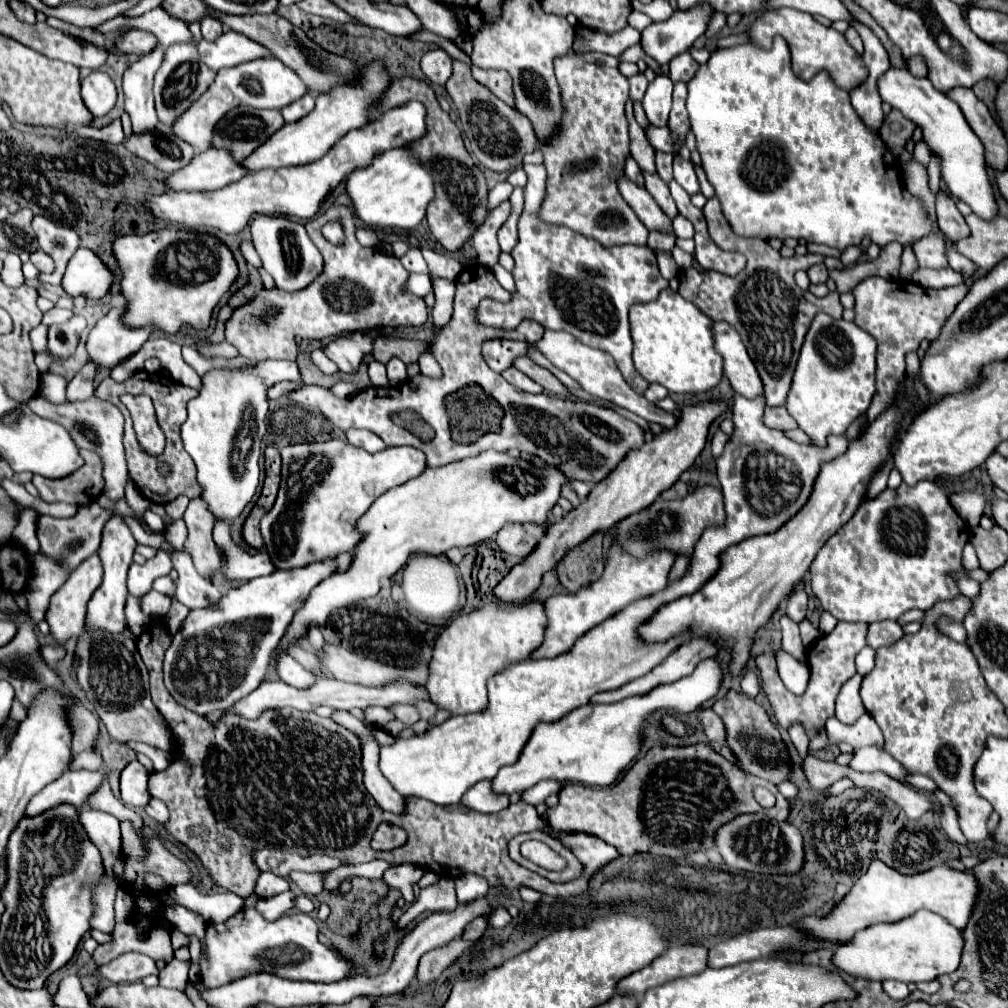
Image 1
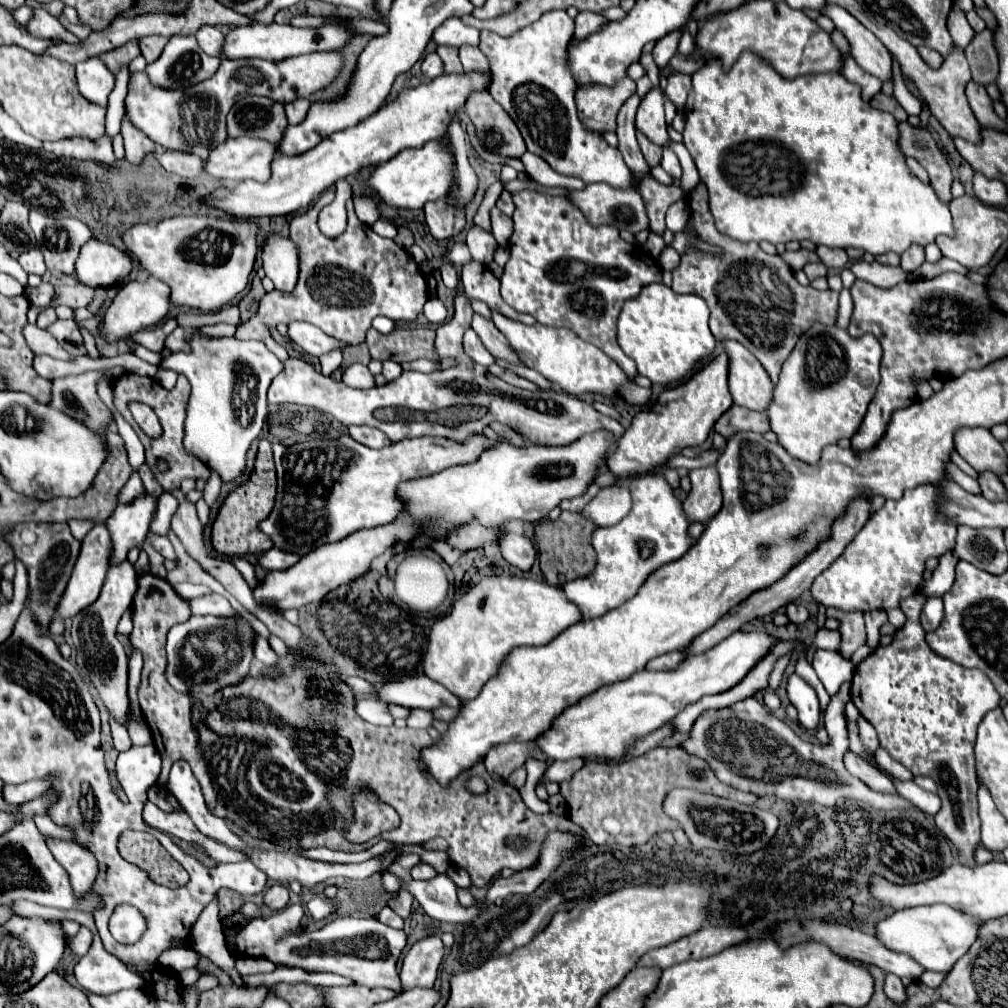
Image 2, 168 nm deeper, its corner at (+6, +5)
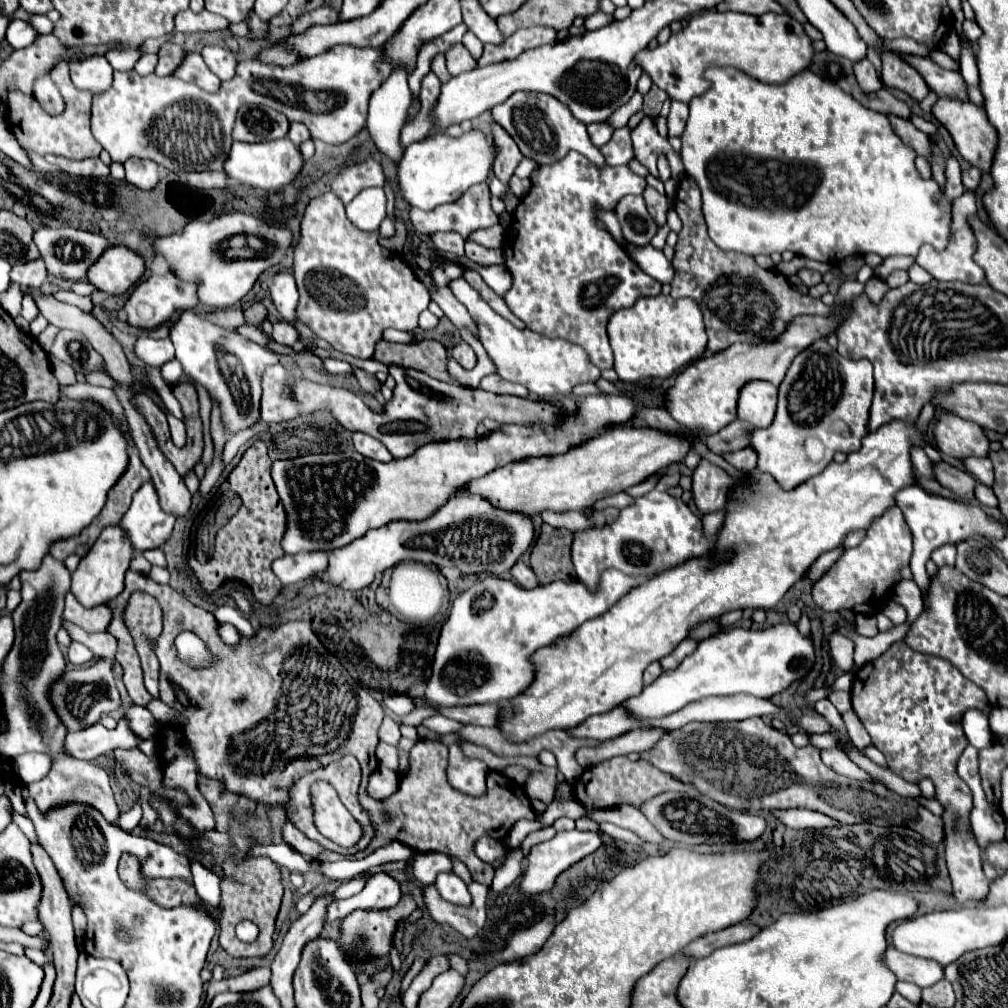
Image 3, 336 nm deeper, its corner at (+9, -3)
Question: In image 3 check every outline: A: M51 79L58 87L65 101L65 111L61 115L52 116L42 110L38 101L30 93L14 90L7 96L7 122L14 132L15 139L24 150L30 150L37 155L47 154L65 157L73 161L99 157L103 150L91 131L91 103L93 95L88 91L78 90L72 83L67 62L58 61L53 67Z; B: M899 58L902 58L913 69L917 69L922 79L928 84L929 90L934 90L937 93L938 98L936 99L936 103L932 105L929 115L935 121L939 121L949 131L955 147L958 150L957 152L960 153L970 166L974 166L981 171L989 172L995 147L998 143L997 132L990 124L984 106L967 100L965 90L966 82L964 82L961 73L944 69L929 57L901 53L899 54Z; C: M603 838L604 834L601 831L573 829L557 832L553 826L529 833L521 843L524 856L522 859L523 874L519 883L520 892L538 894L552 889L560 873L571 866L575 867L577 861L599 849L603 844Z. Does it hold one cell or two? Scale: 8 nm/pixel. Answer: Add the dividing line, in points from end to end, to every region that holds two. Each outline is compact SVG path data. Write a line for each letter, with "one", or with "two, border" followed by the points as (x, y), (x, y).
A: one
B: two, border (938, 96), (950, 95), (966, 99)
C: two, border (557, 832), (548, 840), (544, 840), (530, 848), (524, 870)

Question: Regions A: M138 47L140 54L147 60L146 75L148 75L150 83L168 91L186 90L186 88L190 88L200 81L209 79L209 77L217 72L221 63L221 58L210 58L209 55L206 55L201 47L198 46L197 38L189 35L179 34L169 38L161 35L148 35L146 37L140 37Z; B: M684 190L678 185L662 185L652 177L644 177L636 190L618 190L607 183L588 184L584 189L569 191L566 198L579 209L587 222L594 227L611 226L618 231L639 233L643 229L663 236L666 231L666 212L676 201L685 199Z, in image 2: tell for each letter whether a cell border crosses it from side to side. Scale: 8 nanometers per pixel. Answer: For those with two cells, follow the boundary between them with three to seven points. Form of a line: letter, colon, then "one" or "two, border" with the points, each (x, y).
A: two, border (168, 38), (160, 55), (147, 64)
B: two, border (637, 189), (644, 205), (648, 228)

